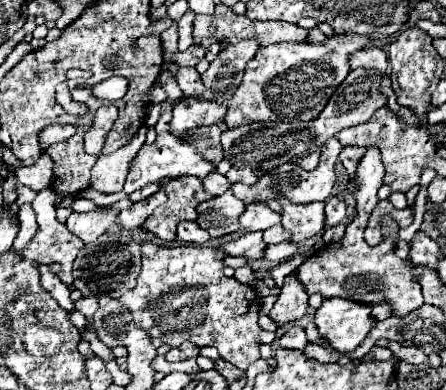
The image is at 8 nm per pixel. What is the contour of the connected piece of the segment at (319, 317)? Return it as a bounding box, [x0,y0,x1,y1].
[313,297,373,353]

